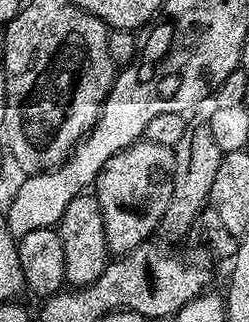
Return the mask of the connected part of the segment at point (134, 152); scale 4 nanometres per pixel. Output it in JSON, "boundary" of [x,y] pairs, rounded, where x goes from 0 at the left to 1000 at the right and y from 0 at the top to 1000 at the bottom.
{"boundary":[[[578,432],[546,450],[486,463],[398,531],[382,565],[382,609],[414,655],[414,717],[430,742],[442,789],[498,792],[530,773],[570,770],[610,724],[635,720],[655,668],[671,655],[671,630],[687,630],[695,602],[695,463],[639,457],[639,444],[606,444]]]}

